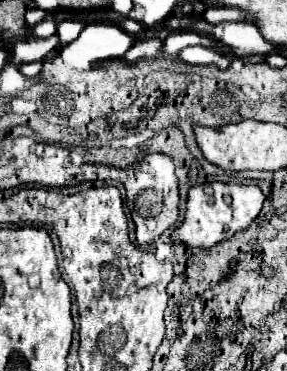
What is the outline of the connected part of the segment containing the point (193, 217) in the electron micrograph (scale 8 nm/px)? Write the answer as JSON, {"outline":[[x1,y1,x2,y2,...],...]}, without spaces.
{"outline":[[212,182,202,186,192,186,186,202,184,222,172,230,172,240,178,240,190,248,212,248,214,244,232,238,236,232,248,228,260,214,264,204,264,194,258,186,240,186]]}

